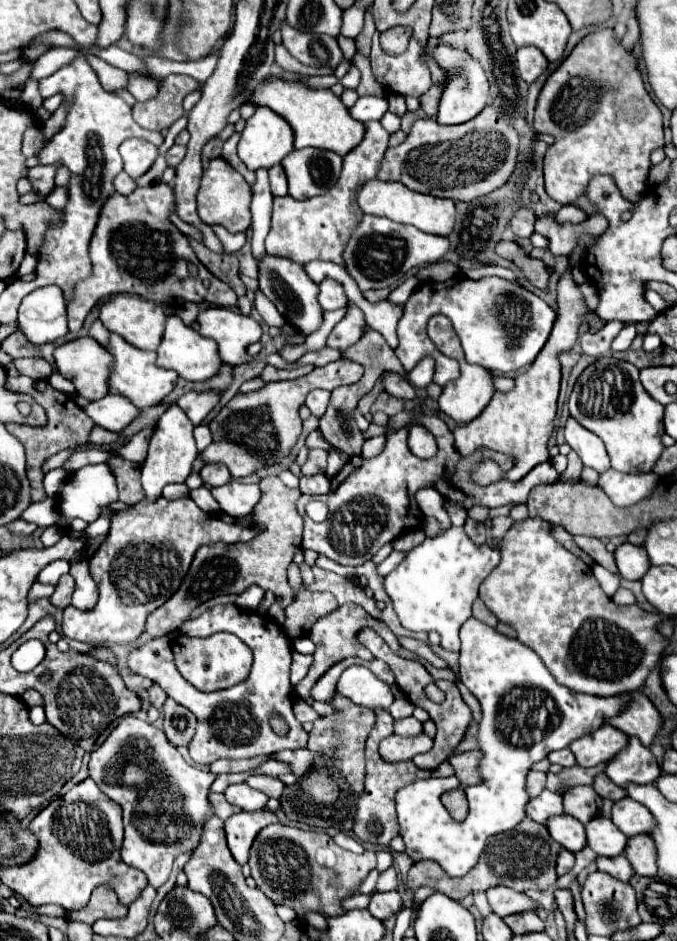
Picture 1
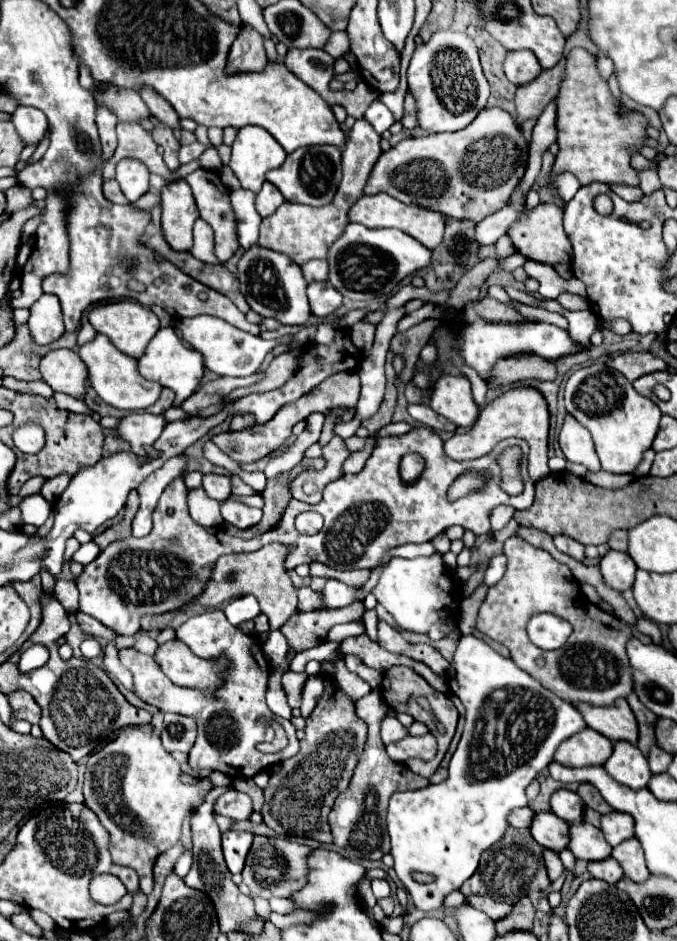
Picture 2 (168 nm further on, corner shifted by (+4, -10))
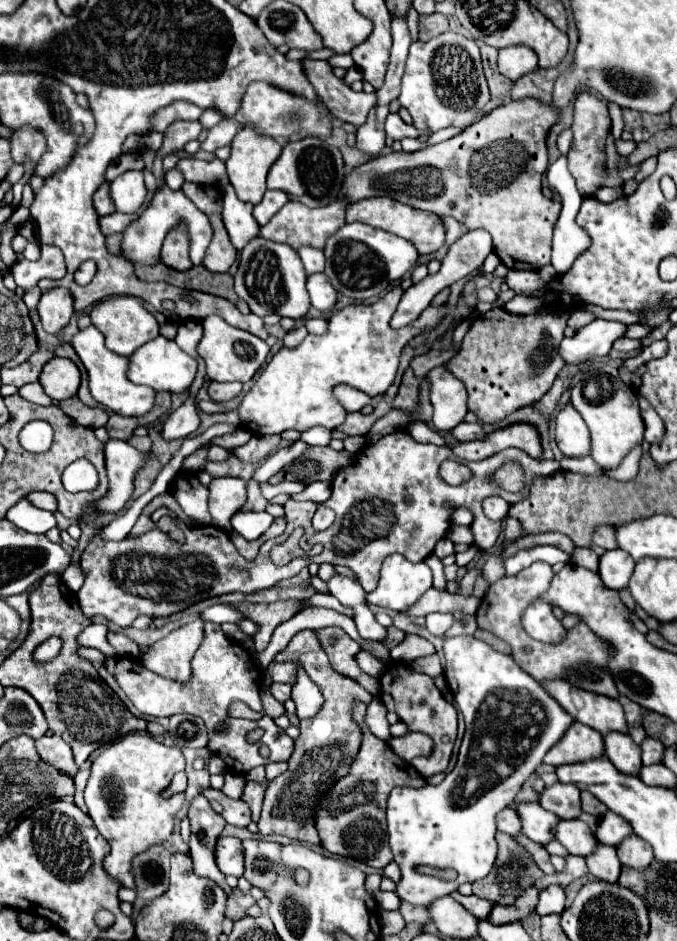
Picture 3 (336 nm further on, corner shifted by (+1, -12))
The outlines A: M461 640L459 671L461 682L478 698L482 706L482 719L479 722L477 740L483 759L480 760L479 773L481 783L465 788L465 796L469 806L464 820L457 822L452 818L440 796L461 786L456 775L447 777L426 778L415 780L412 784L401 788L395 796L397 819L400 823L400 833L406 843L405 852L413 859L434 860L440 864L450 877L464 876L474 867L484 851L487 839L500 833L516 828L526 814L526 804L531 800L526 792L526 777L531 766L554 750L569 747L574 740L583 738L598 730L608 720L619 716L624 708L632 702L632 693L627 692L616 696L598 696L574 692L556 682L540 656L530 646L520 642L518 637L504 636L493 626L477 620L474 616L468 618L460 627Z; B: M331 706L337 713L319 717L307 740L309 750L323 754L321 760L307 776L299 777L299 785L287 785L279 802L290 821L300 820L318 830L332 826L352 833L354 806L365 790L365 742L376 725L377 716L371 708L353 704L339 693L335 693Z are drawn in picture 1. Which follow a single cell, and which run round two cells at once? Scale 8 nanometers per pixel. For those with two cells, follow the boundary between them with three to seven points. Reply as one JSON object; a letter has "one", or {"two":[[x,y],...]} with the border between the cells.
{"A":"one","B":"one"}

